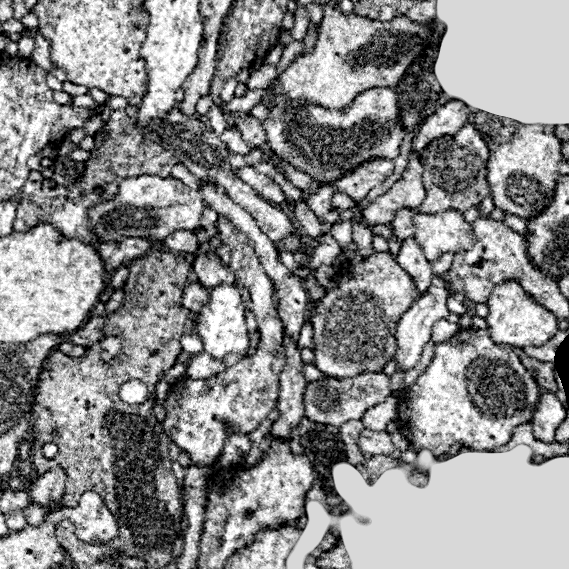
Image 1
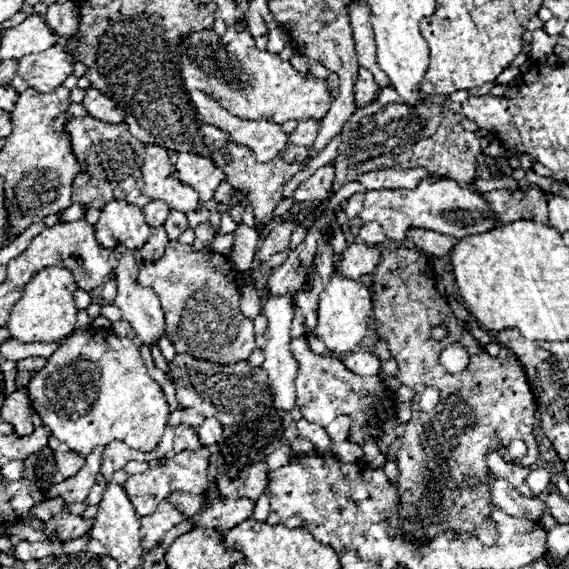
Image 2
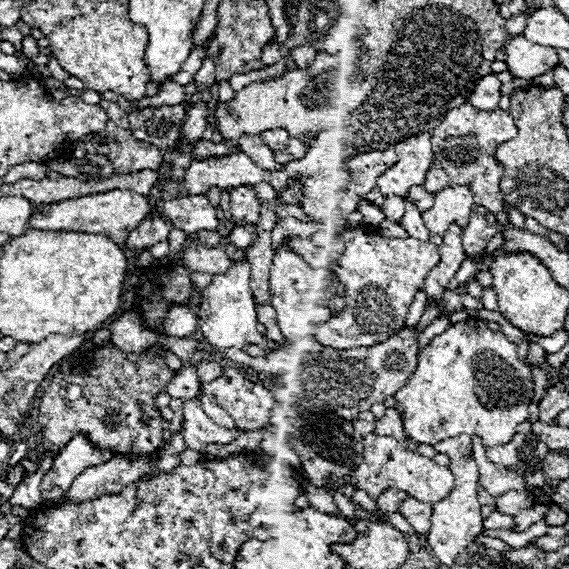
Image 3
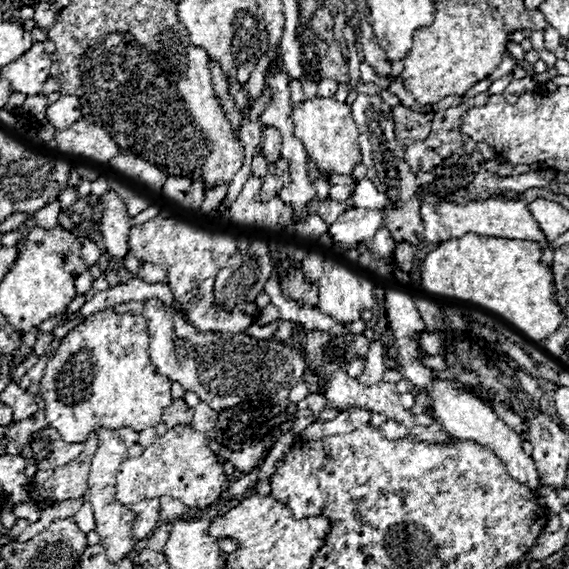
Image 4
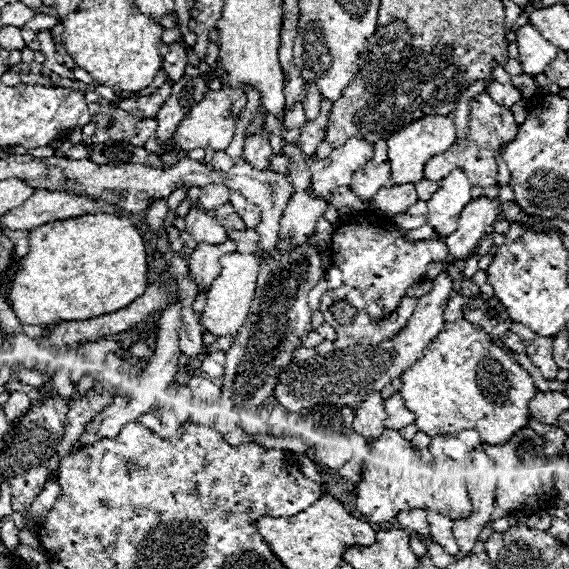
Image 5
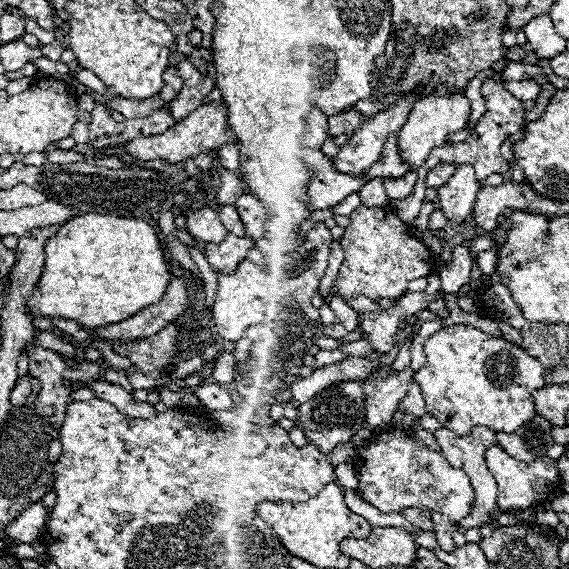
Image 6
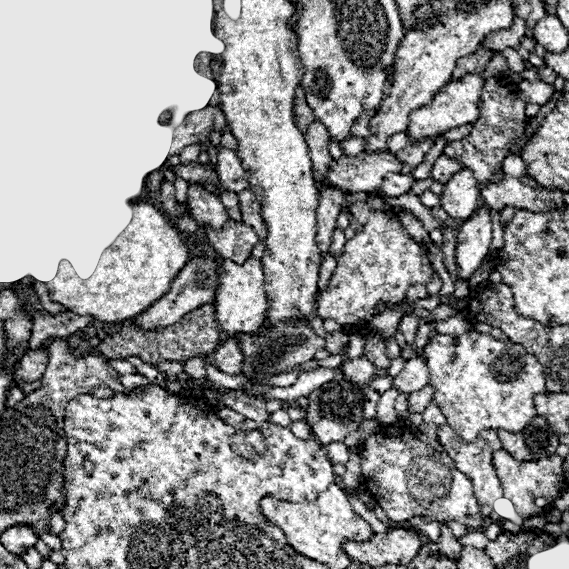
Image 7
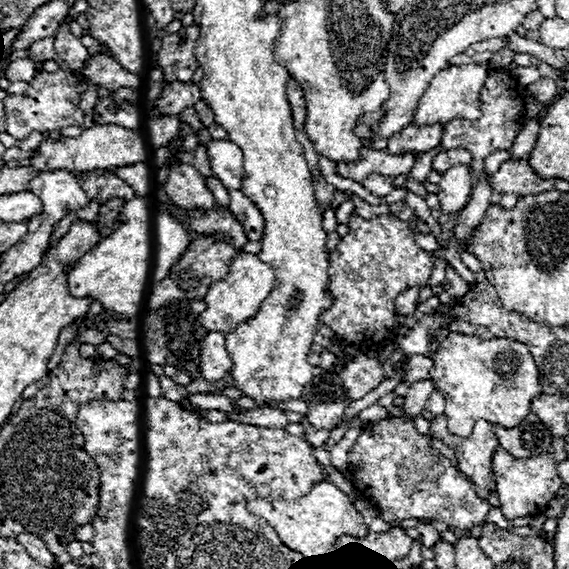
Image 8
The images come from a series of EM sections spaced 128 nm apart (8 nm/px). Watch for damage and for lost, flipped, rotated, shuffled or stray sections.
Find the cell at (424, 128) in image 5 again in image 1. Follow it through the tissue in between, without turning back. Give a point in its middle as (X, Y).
(409, 191)

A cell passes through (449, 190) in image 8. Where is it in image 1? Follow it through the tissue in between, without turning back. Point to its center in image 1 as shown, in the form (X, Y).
(449, 231)

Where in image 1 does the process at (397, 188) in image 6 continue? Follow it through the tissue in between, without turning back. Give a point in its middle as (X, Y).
(411, 257)

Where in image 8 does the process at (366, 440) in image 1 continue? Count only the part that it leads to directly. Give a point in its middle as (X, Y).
(418, 396)

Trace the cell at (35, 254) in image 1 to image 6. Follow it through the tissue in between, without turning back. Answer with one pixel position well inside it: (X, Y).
(101, 269)

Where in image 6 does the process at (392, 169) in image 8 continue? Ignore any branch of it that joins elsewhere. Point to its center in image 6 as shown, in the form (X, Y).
(329, 187)

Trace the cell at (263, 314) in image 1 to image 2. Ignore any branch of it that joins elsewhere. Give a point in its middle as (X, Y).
(324, 388)

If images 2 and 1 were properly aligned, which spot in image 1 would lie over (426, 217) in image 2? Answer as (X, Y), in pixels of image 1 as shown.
(142, 217)

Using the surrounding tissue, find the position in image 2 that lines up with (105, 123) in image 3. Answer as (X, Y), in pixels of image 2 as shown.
(462, 117)

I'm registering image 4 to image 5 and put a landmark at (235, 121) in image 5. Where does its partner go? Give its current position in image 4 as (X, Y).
(321, 138)

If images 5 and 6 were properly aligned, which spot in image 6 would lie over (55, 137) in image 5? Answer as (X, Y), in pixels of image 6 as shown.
(60, 143)

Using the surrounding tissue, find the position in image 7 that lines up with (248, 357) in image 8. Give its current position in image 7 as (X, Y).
(263, 356)

